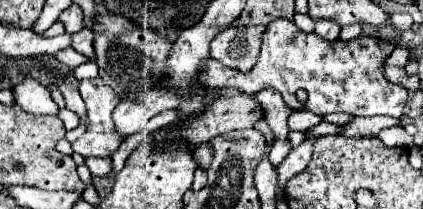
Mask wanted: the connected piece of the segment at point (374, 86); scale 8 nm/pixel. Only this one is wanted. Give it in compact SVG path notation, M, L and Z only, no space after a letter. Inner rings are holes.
M277 19L273 21L265 31L263 31L263 41L261 41L261 55L251 69L251 73L235 73L235 69L227 69L219 65L215 59L207 59L203 63L203 69L199 69L199 83L205 87L233 87L239 89L247 95L255 95L257 91L265 87L277 89L285 103L291 109L297 111L311 111L315 115L329 115L329 113L349 113L349 115L389 115L395 119L401 119L403 107L407 103L407 89L401 89L399 85L393 85L385 79L383 67L389 59L389 55L395 49L395 41L383 41L371 35L361 33L359 37L351 41L329 41L323 37L317 37L317 33L303 33L291 19ZM297 89L307 91L307 101L297 99Z

